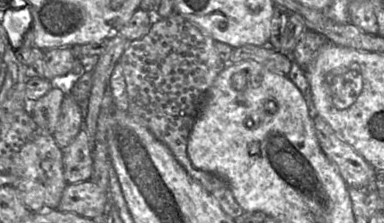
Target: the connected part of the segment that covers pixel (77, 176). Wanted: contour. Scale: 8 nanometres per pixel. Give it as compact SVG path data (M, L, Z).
M81 129L72 142L62 150L64 178L67 184L90 180L93 173L93 159L90 141L85 129Z

